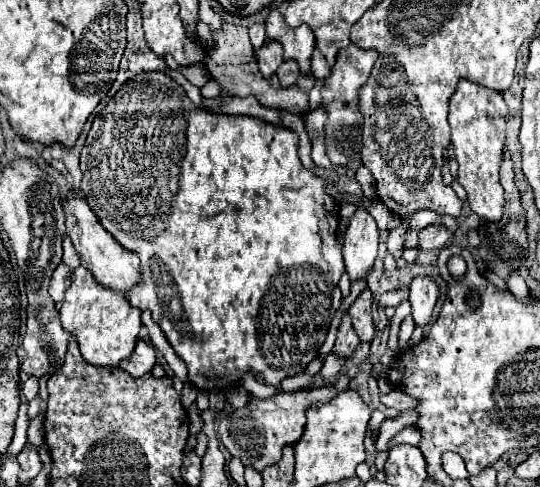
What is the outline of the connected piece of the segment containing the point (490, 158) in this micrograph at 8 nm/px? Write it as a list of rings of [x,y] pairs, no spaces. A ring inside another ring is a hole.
[[[461,79],[457,91],[451,97],[449,125],[451,125],[451,145],[455,159],[459,163],[459,183],[467,191],[469,207],[487,221],[499,221],[503,215],[503,187],[499,183],[499,165],[505,145],[505,117],[507,105],[499,91],[471,83],[471,79]]]

